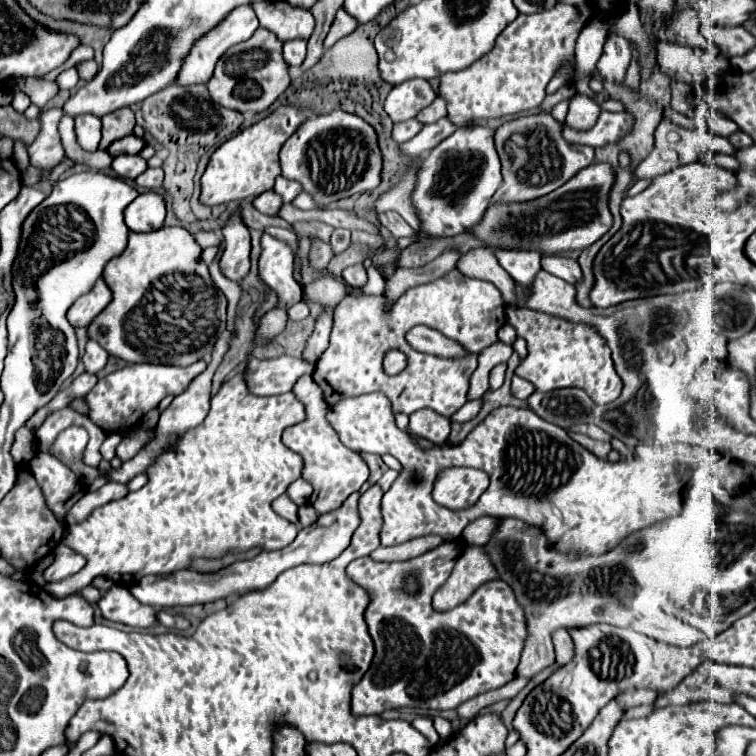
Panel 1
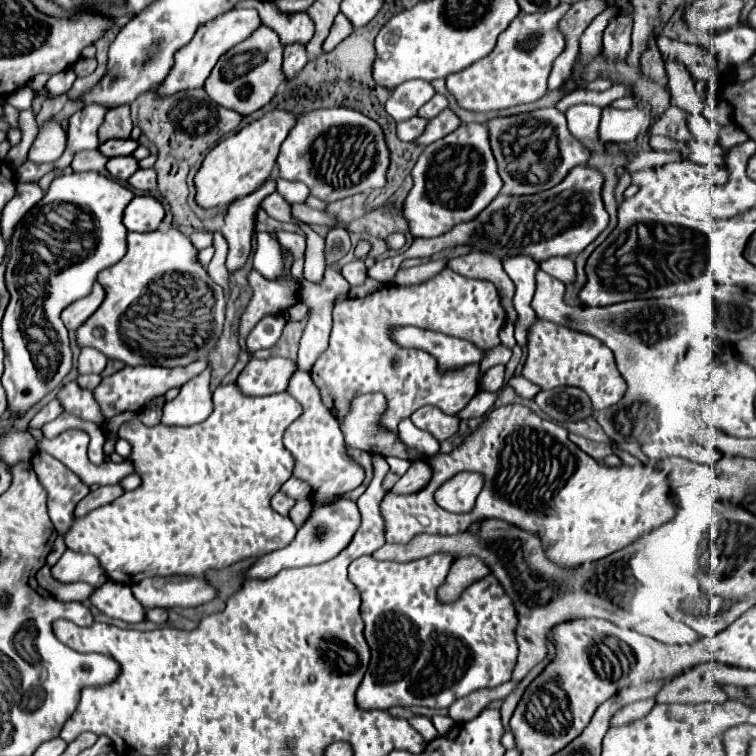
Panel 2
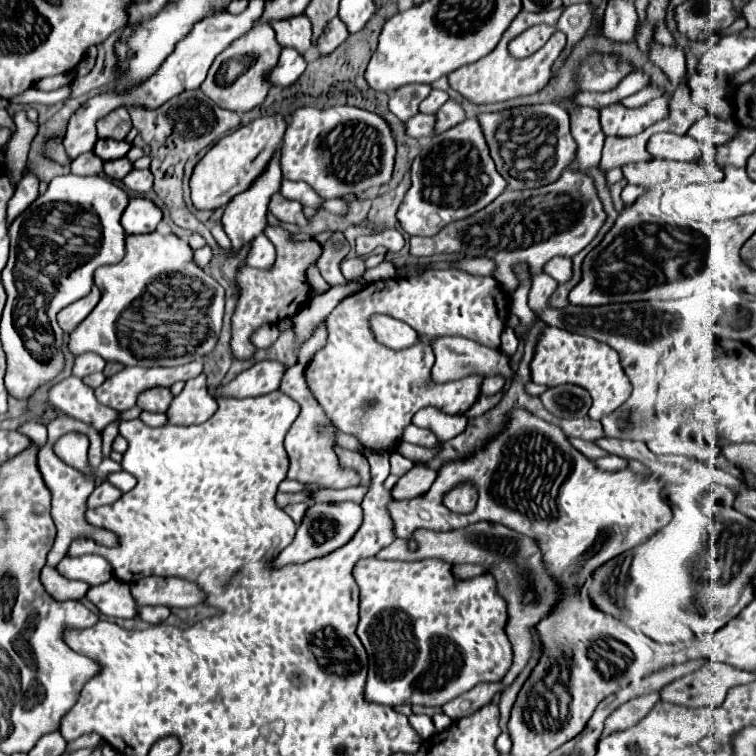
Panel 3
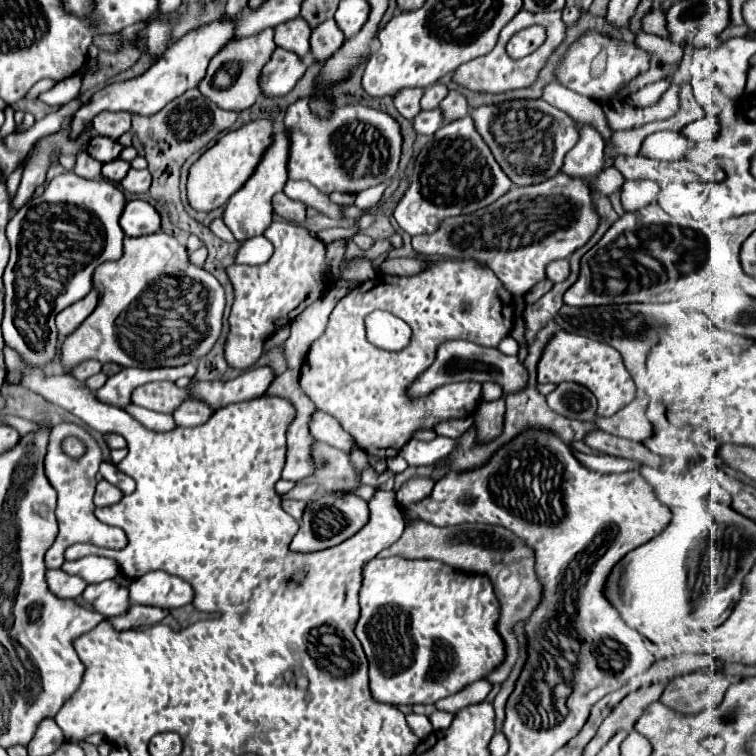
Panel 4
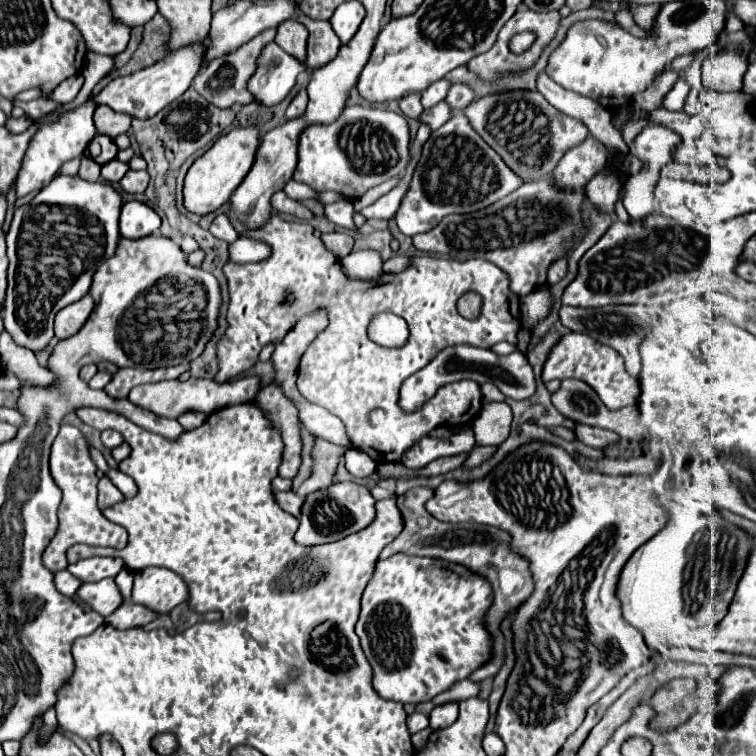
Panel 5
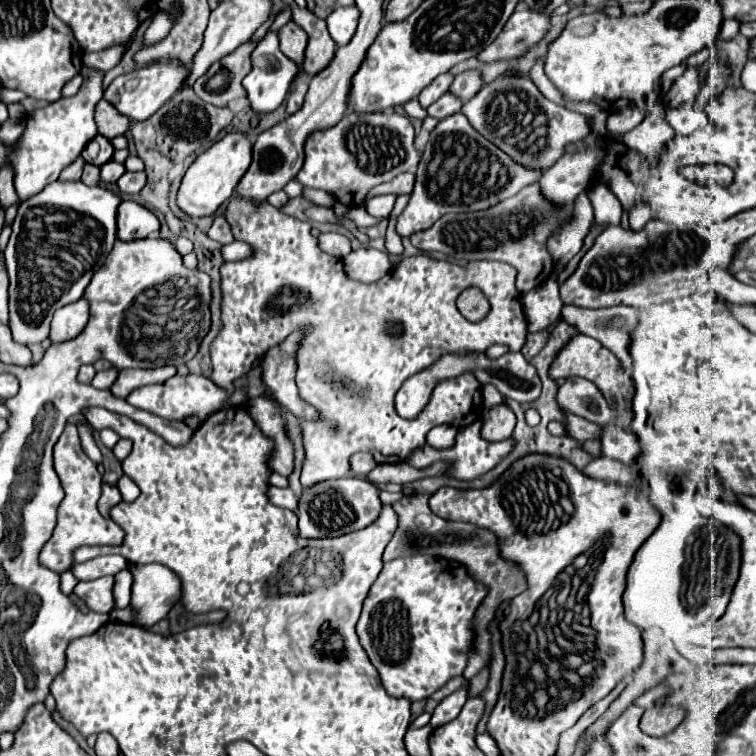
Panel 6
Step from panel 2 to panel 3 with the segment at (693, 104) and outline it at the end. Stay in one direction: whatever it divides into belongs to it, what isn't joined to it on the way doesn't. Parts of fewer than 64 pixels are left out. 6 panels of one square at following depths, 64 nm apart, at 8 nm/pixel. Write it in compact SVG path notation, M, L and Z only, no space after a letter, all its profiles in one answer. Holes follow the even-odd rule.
M652 42L650 60L652 64L662 68L662 72L668 76L674 88L686 84L686 56L680 48L668 48Z

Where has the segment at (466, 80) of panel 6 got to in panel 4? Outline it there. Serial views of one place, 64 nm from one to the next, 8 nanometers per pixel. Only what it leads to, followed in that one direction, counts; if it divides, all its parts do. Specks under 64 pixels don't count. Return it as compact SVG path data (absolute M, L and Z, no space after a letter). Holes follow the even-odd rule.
M452 90L442 102L440 102L440 110L442 110L442 116L444 116L444 124L450 124L454 120L460 120L464 116L468 116L468 104L466 104L466 98Z

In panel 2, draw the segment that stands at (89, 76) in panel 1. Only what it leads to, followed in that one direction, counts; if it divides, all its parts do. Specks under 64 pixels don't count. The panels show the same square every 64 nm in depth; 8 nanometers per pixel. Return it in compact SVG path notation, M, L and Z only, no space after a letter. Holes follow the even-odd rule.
M80 58L74 62L72 70L78 74L78 76L86 76L86 74L92 74L97 67L96 58Z

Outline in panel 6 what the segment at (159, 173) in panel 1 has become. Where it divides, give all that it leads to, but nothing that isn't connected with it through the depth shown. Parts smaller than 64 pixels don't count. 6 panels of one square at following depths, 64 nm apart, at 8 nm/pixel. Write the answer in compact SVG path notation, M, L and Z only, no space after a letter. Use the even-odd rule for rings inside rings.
M126 172L118 180L118 186L124 194L138 194L146 186L146 172Z

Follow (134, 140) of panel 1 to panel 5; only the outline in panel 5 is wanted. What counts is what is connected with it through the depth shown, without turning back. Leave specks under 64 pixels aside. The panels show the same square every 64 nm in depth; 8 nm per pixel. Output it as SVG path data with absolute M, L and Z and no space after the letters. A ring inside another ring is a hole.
M98 134L98 136L94 136L94 144L100 146L100 154L94 156L94 160L96 160L98 164L106 164L106 162L110 162L110 160L116 158L116 154L118 154L118 146L114 144L112 138L108 138L108 136L100 136L100 134Z

